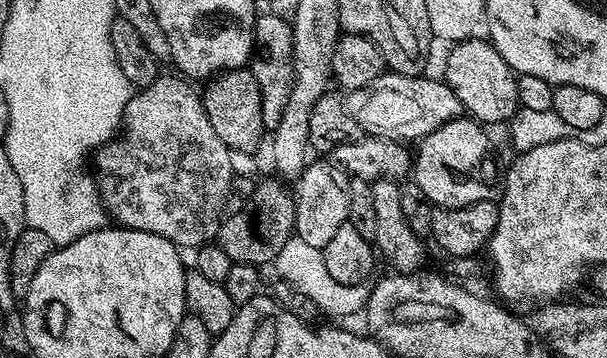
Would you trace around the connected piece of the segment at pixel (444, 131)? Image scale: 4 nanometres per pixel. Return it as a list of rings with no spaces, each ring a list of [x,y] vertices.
[[[464,116],[442,124],[418,142],[420,151],[414,154],[414,184],[436,208],[457,210],[479,202],[499,199],[506,179],[500,162],[492,151],[492,142],[481,123]]]

